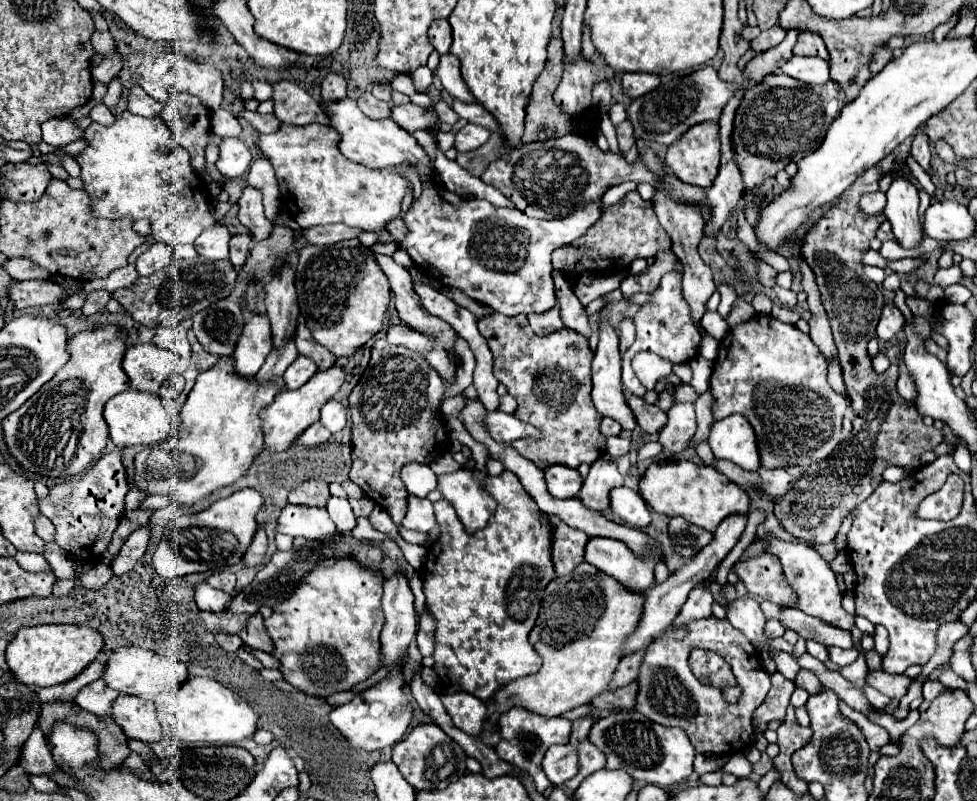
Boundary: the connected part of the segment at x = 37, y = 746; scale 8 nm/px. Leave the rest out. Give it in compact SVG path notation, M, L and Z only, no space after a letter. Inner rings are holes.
M32 730L32 734L28 736L28 740L24 742L22 746L22 756L20 756L20 762L18 762L26 772L30 774L48 774L48 772L58 772L54 760L52 760L52 754L46 746L46 740L44 740L44 732L42 730Z

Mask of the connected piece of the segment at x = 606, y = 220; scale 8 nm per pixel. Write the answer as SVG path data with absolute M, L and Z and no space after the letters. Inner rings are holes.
M638 192L626 194L618 204L612 204L604 210L596 226L592 226L578 240L564 244L552 252L552 266L572 280L584 272L598 274L610 268L628 268L636 258L656 258L660 250L670 250L672 240L666 230L660 226L652 204L642 200Z

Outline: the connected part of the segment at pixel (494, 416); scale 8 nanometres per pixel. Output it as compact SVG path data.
M496 410L486 414L486 422L492 438L500 438L502 442L516 442L520 438L530 438L530 440L542 438L542 432L538 428L514 418L514 414L504 414Z

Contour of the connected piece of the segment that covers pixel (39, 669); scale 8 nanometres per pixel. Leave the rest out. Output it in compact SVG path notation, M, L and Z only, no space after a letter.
M34 626L16 634L6 650L10 672L26 686L56 686L76 678L104 646L104 638L90 626Z

